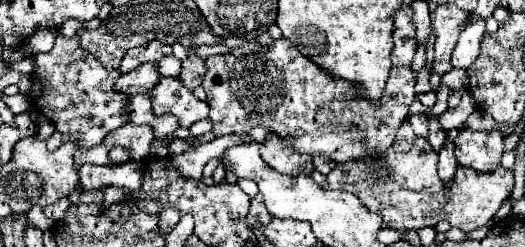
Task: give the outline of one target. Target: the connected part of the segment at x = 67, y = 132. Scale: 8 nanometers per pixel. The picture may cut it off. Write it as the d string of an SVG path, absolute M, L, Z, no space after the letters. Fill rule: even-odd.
M56 36L52 52L36 54L38 70L30 76L32 90L28 94L32 106L42 112L62 134L62 142L74 142L82 150L98 146L104 136L126 124L128 98L112 90L120 70L106 70L100 62L94 62L86 50L78 46L78 36Z

